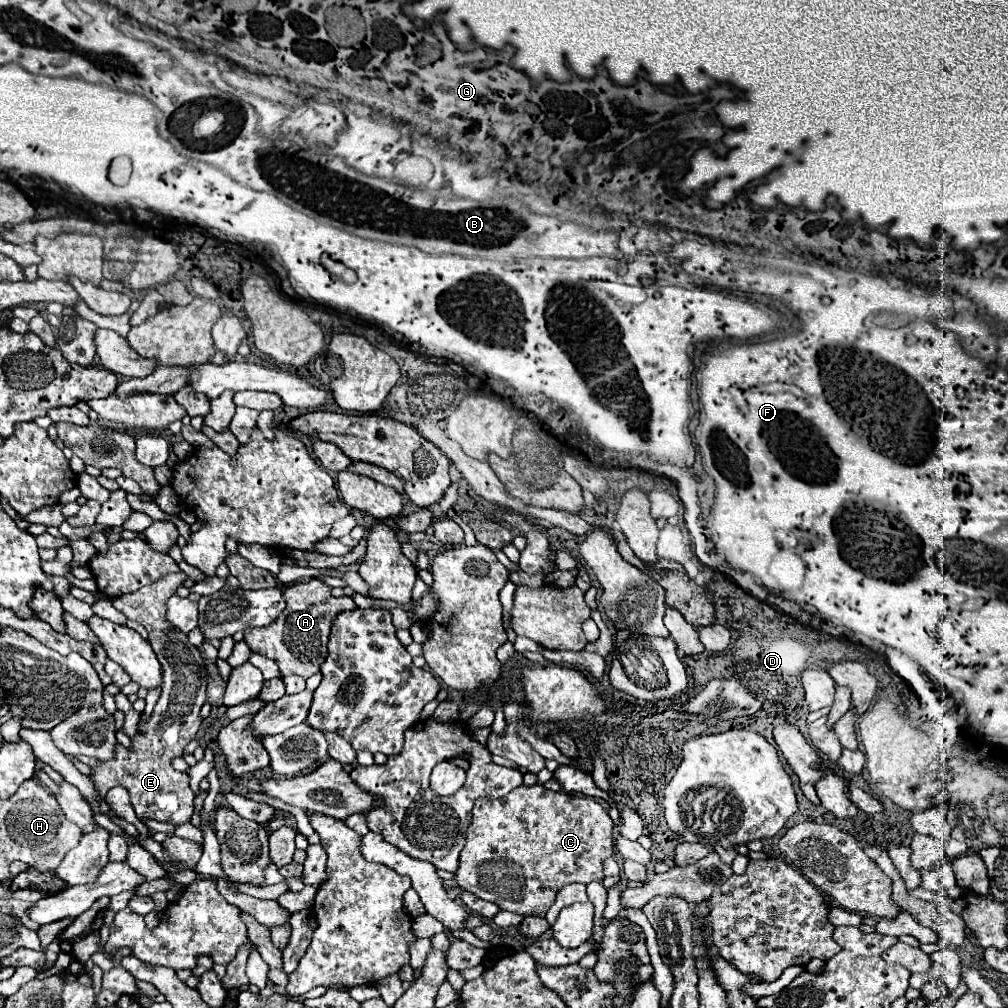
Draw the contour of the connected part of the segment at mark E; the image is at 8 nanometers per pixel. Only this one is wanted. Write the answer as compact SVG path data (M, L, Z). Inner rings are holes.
M175 572L159 578L157 582L141 588L139 592L119 596L113 600L113 606L123 612L129 620L139 622L149 632L149 644L153 652L157 654L161 668L163 668L163 684L161 684L161 696L151 712L151 716L137 726L137 734L131 738L131 750L125 750L121 744L117 744L117 754L103 762L93 758L83 758L93 768L93 782L101 796L105 796L113 786L123 786L129 790L131 804L135 808L135 814L141 820L159 820L169 822L173 826L185 824L193 816L193 800L195 794L189 788L189 776L183 772L177 772L171 766L171 760L175 756L183 756L185 746L195 738L199 726L201 726L201 706L205 704L205 688L207 688L207 670L205 660L193 644L189 644L187 634L179 632L177 628L171 628L171 624L165 620L167 616L167 600L169 596L175 596L177 588L187 580L185 572Z

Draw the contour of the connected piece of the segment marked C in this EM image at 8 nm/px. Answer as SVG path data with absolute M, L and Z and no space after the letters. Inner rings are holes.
M519 786L503 798L479 798L473 806L473 820L467 828L467 842L455 872L457 886L477 898L497 904L501 910L521 916L545 916L559 888L603 878L603 860L613 856L613 822L607 810L589 796L553 792L545 786Z

